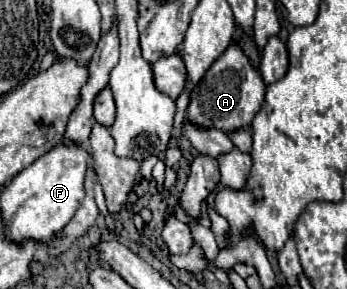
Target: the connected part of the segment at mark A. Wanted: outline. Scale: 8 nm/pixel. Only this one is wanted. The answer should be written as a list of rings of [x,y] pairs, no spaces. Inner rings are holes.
[[[231,42],[231,46],[213,62],[213,66],[197,84],[195,96],[191,96],[191,102],[187,108],[187,118],[193,124],[205,126],[205,128],[219,128],[229,134],[237,128],[251,126],[253,116],[261,110],[263,96],[265,96],[265,84],[261,80],[261,74],[251,66],[241,46]]]

